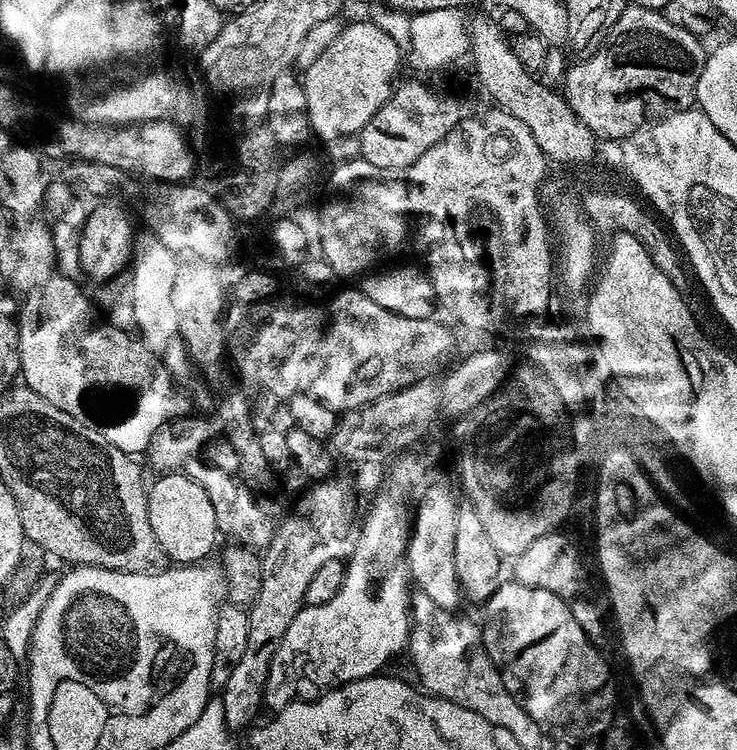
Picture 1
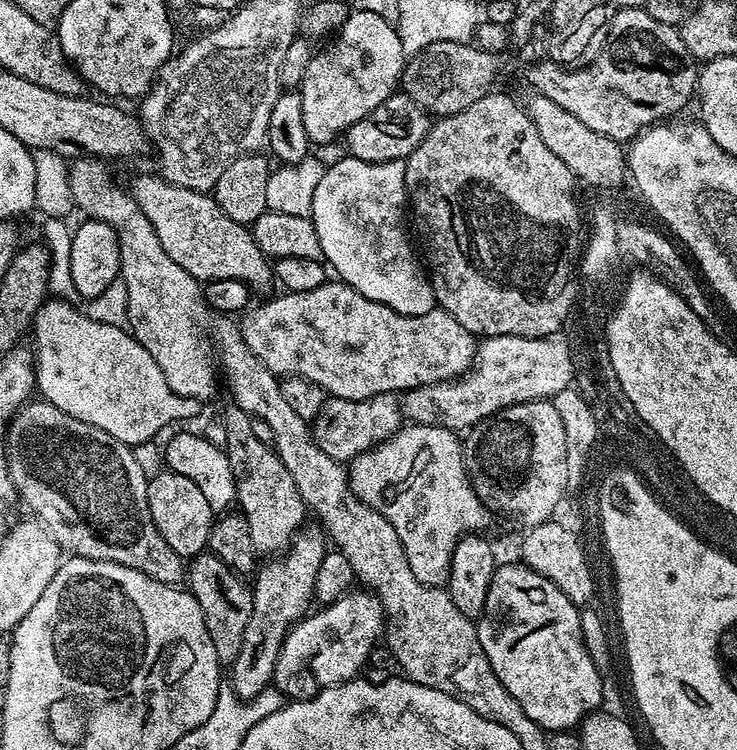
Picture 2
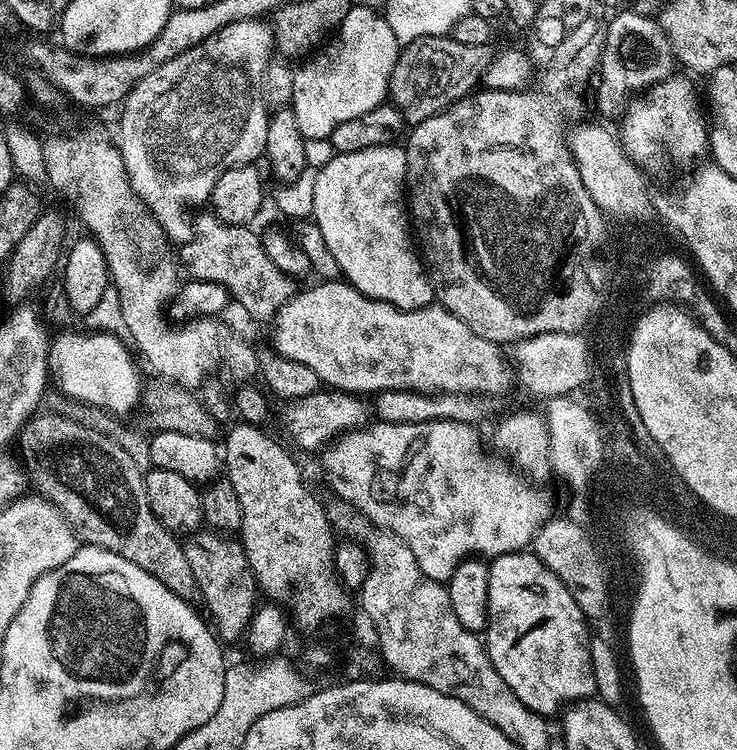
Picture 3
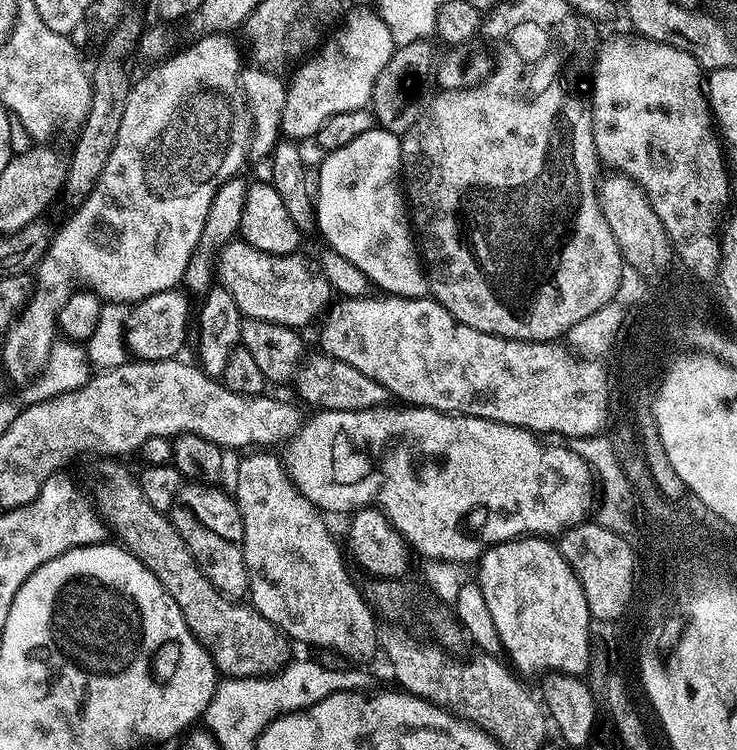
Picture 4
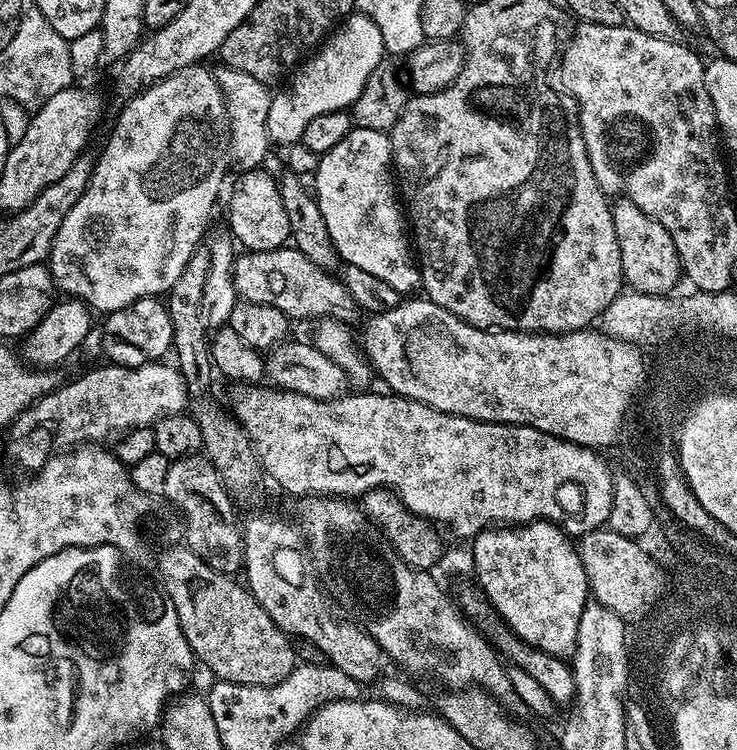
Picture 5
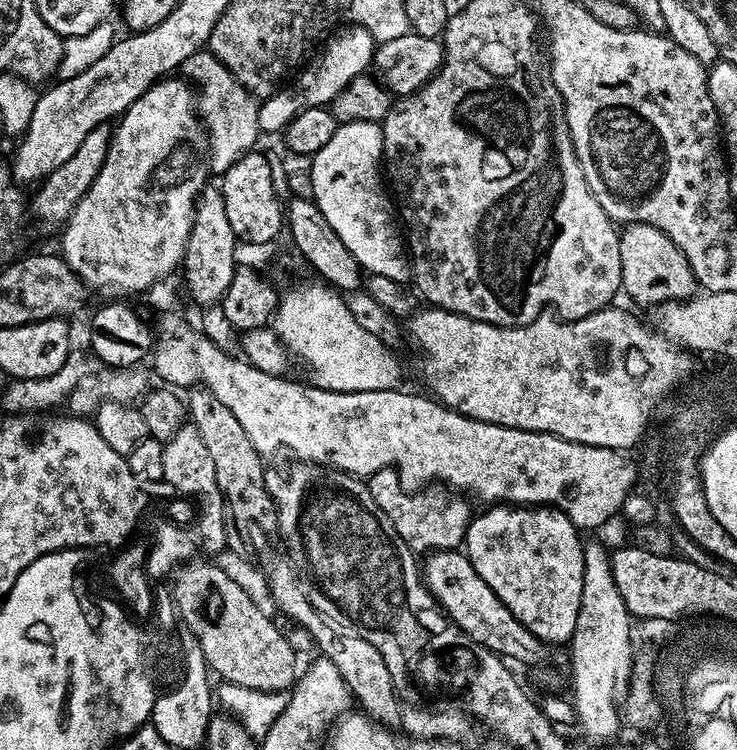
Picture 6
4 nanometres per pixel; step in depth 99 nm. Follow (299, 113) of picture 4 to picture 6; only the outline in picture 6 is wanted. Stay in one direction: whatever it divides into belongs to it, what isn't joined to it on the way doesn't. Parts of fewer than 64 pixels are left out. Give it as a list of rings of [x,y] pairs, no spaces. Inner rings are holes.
[[[359,26],[351,27],[345,32],[337,31],[331,37],[333,40],[325,46],[324,53],[313,64],[305,63],[299,69],[299,72],[301,71],[300,77],[292,85],[289,83],[277,90],[273,96],[265,96],[259,101],[258,126],[261,133],[283,133],[284,129],[288,127],[288,123],[296,117],[302,108],[322,108],[331,105],[334,97],[351,80],[365,75],[369,71],[368,68],[374,58],[373,38],[366,29]]]

